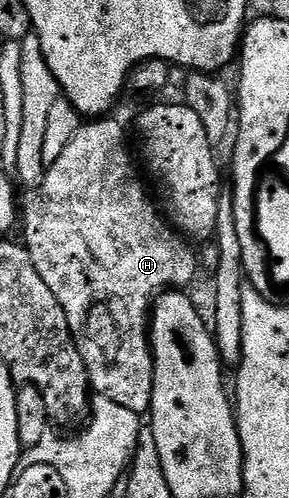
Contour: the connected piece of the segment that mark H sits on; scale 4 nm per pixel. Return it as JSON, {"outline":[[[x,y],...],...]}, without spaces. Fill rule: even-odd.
{"outline":[[[95,118],[90,122],[80,123],[77,134],[69,138],[69,146],[61,150],[57,162],[48,167],[45,182],[30,193],[27,205],[21,208],[21,228],[23,224],[22,243],[27,249],[29,258],[33,258],[33,266],[37,266],[37,274],[45,278],[45,286],[57,294],[57,302],[61,302],[61,310],[65,310],[65,318],[69,322],[69,330],[77,342],[77,350],[85,362],[85,370],[91,379],[92,389],[98,395],[109,398],[109,402],[117,402],[117,406],[125,406],[125,410],[133,410],[140,414],[151,411],[154,390],[154,358],[152,356],[151,337],[149,335],[149,313],[155,301],[168,290],[183,290],[195,283],[201,272],[201,260],[190,248],[192,245],[168,221],[164,213],[155,209],[151,196],[145,185],[139,181],[139,172],[135,169],[135,160],[131,157],[131,148],[127,145],[127,132],[111,118]]]}

